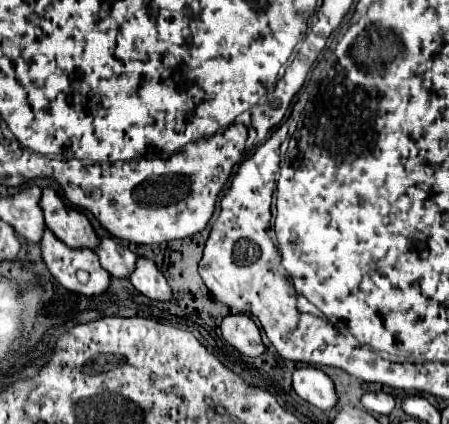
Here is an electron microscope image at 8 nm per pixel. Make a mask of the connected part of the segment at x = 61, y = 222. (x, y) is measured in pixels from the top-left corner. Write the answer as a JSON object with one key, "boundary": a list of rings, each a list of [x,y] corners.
{"boundary":[[[54,187],[42,189],[40,207],[50,231],[68,247],[96,247],[96,233],[88,217],[80,209],[68,207]]]}

